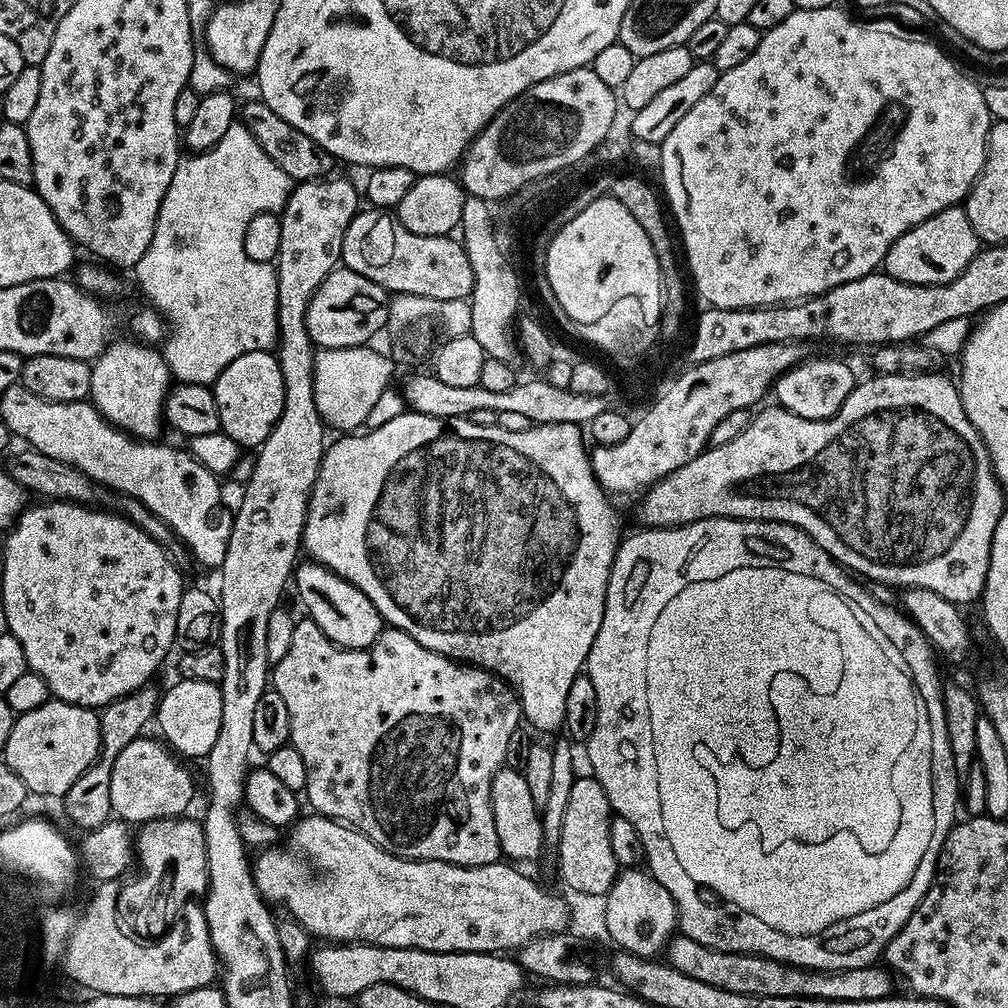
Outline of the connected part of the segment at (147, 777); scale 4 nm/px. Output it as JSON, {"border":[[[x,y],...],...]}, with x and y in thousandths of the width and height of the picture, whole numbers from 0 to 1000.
{"border":[[[140,732],[129,736],[129,740],[125,740],[125,744],[121,744],[121,748],[117,748],[117,752],[113,756],[113,764],[109,768],[109,796],[111,797],[111,805],[118,813],[126,815],[131,819],[142,819],[147,816],[148,813],[169,813],[172,812],[179,812],[184,809],[183,806],[190,798],[190,770],[178,758],[180,755],[176,753],[174,749],[158,733],[147,734],[148,732]]]}

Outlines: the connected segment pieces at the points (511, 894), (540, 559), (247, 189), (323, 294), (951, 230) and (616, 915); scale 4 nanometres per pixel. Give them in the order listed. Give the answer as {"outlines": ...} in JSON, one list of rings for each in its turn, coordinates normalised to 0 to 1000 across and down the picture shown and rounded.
{"outlines":[[[[306,808],[301,812],[295,813],[293,816],[289,818],[288,824],[285,826],[286,829],[286,841],[278,841],[279,839],[271,839],[268,841],[261,842],[257,846],[258,850],[253,850],[252,853],[252,868],[254,870],[254,878],[259,887],[261,887],[263,893],[266,894],[267,898],[275,899],[274,897],[283,897],[286,900],[285,908],[289,912],[293,913],[295,917],[299,917],[300,920],[307,925],[311,930],[316,931],[318,929],[318,934],[321,935],[356,935],[359,937],[377,937],[380,940],[418,940],[419,942],[427,942],[428,944],[490,944],[490,945],[507,945],[509,942],[515,942],[520,937],[525,936],[532,929],[540,929],[544,926],[559,926],[561,922],[564,920],[564,909],[563,909],[563,899],[560,891],[554,891],[551,893],[542,882],[536,877],[531,877],[524,869],[519,869],[515,865],[515,860],[509,859],[504,855],[493,855],[490,857],[479,857],[473,861],[460,861],[457,857],[443,857],[438,853],[403,853],[399,849],[390,849],[388,845],[382,843],[382,841],[377,841],[374,839],[369,832],[365,829],[360,829],[359,826],[354,821],[348,820],[336,813],[329,813],[328,810],[319,810],[316,808]]],[[[402,407],[397,413],[388,415],[387,419],[383,419],[381,423],[375,423],[368,427],[362,428],[360,431],[341,431],[324,441],[321,445],[321,453],[317,459],[315,466],[315,474],[310,483],[310,490],[306,494],[306,513],[302,519],[302,534],[300,544],[303,549],[307,548],[309,555],[314,560],[320,560],[331,569],[341,572],[346,575],[352,583],[359,585],[359,589],[363,589],[363,593],[367,593],[367,597],[371,597],[371,601],[377,607],[378,616],[382,620],[390,623],[397,623],[403,629],[407,629],[407,633],[411,633],[419,641],[423,641],[432,647],[438,647],[440,651],[447,651],[453,657],[463,657],[473,663],[480,663],[484,667],[488,667],[491,671],[495,671],[505,681],[512,686],[516,692],[516,705],[519,713],[524,714],[529,718],[527,721],[533,727],[548,726],[559,723],[560,709],[562,708],[562,685],[565,685],[565,677],[569,677],[569,673],[576,670],[577,664],[582,660],[583,650],[589,641],[589,633],[593,633],[593,621],[597,621],[597,609],[601,601],[601,585],[603,584],[603,574],[605,573],[605,565],[607,564],[607,556],[611,553],[611,545],[617,535],[617,527],[615,528],[615,516],[611,513],[611,508],[607,505],[608,497],[605,495],[604,489],[596,484],[592,478],[590,470],[587,469],[587,458],[585,455],[584,445],[579,445],[579,437],[581,440],[581,433],[577,428],[576,422],[573,421],[529,421],[527,423],[516,423],[520,425],[498,425],[495,420],[490,422],[474,422],[472,419],[464,417],[463,413],[455,413],[454,415],[431,415],[427,411],[419,411],[418,409],[410,409]]],[[[231,121],[228,129],[224,129],[224,133],[220,133],[220,141],[216,141],[216,145],[203,151],[188,154],[176,163],[173,177],[169,177],[169,185],[165,188],[165,196],[161,196],[161,204],[157,208],[153,236],[145,248],[145,252],[141,252],[141,256],[135,261],[133,267],[135,278],[139,281],[144,296],[147,297],[144,299],[154,306],[169,322],[165,329],[165,336],[161,341],[161,352],[172,378],[181,381],[210,383],[220,371],[220,367],[224,367],[224,363],[228,363],[228,359],[232,359],[232,355],[249,349],[264,349],[275,344],[278,328],[276,327],[276,276],[274,268],[270,262],[252,260],[242,251],[242,233],[244,232],[244,224],[248,224],[248,216],[261,210],[277,211],[281,207],[282,201],[285,200],[291,186],[292,181],[286,176],[284,169],[280,169],[280,165],[276,165],[276,161],[272,161],[268,157],[268,153],[264,153],[264,149],[260,149],[260,145],[254,140],[252,133],[248,133],[248,129],[241,121]]],[[[335,264],[315,284],[304,308],[304,327],[314,346],[355,345],[366,340],[368,333],[382,328],[385,320],[387,292],[375,280],[359,276],[346,266]]],[[[955,205],[939,206],[892,234],[887,244],[883,244],[875,266],[891,280],[938,282],[950,276],[950,272],[962,264],[973,245],[974,240],[966,232],[966,224],[962,224],[962,216],[958,216]]],[[[638,860],[620,861],[612,868],[602,888],[600,917],[601,929],[612,937],[612,941],[640,950],[654,949],[662,941],[672,921],[669,891],[657,875],[647,870],[646,865]]]]}

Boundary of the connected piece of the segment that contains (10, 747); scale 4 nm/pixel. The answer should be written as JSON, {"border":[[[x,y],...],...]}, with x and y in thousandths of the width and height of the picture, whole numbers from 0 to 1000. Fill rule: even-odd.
{"border":[[[50,692],[38,704],[21,706],[13,713],[10,732],[6,732],[6,740],[2,743],[2,752],[22,772],[29,787],[40,790],[56,790],[62,792],[77,772],[99,749],[99,712],[90,702],[82,702],[76,698],[66,698],[61,694]]]}

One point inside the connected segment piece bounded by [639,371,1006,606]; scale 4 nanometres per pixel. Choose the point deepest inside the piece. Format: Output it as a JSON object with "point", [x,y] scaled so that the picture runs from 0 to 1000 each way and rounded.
{"point":[890,482]}

